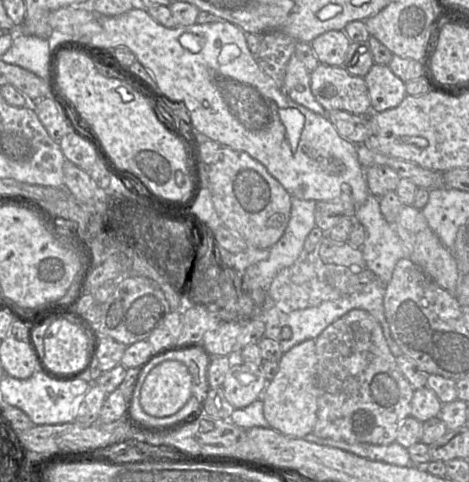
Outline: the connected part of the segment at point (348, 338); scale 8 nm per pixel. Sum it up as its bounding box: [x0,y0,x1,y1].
[312,309,415,443]

